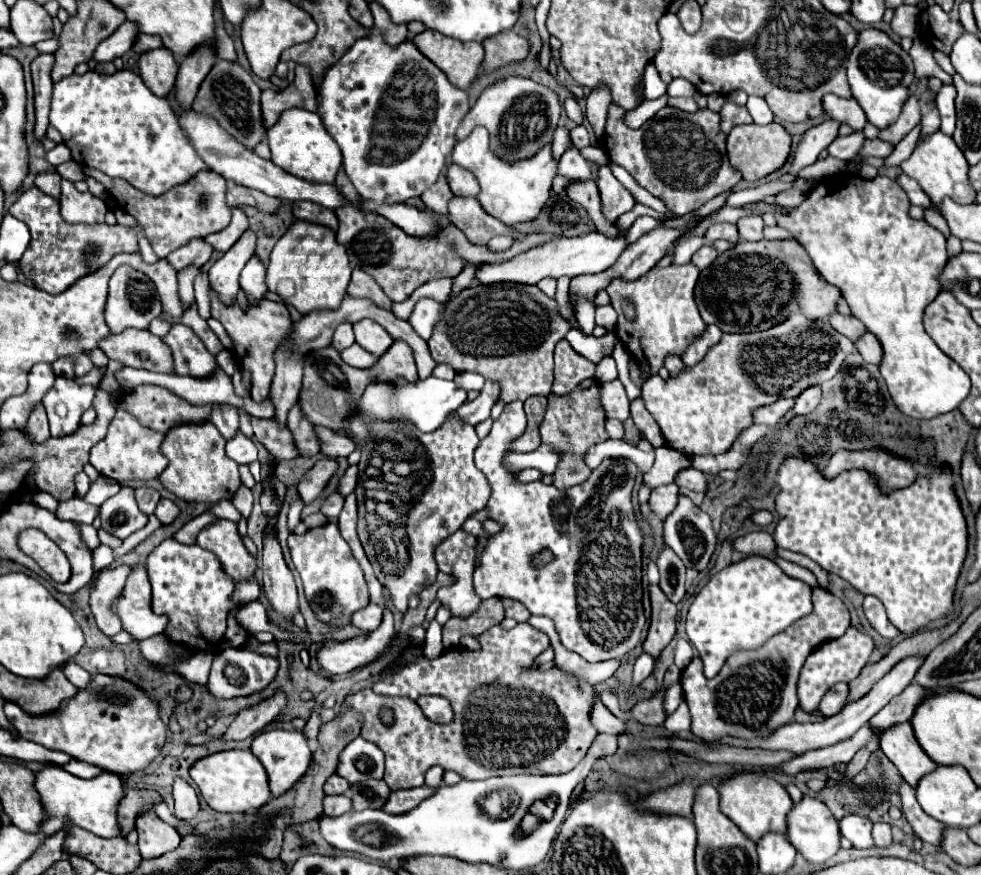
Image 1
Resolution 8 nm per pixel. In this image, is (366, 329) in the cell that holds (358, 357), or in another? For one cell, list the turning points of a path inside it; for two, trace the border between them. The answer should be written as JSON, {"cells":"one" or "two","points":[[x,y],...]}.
{"cells":"two","points":[[355,342],[379,358]]}

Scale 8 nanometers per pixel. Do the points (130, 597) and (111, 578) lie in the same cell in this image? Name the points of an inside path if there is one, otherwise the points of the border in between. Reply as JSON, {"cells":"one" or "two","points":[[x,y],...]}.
{"cells":"two","points":[[121,629],[121,621],[111,610],[111,606],[124,588],[131,568]]}

